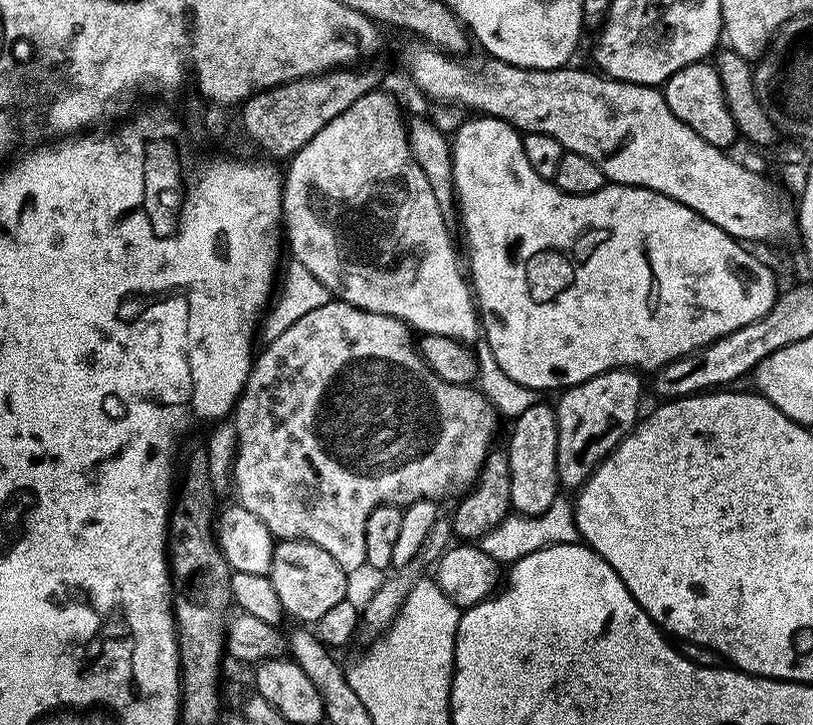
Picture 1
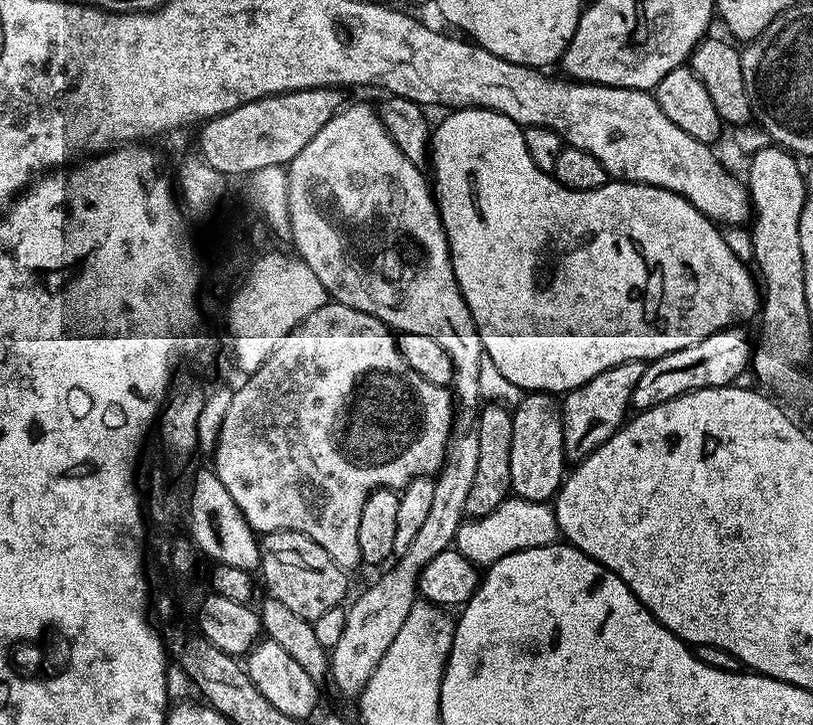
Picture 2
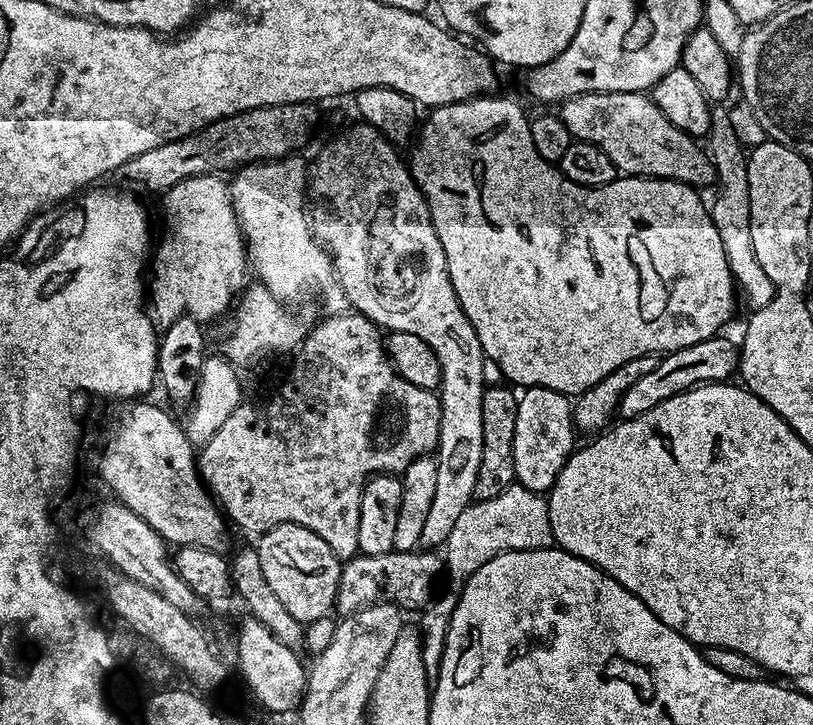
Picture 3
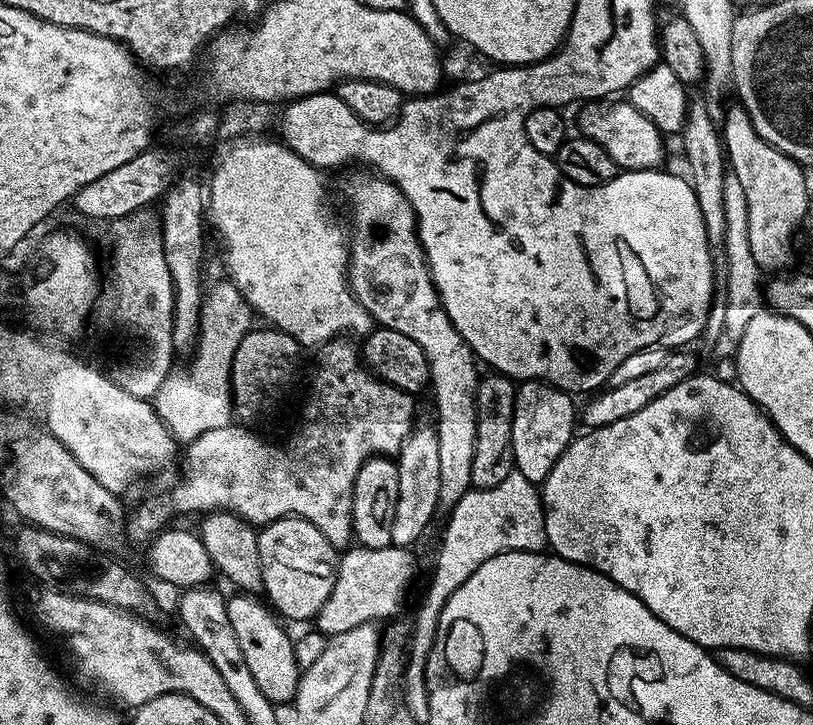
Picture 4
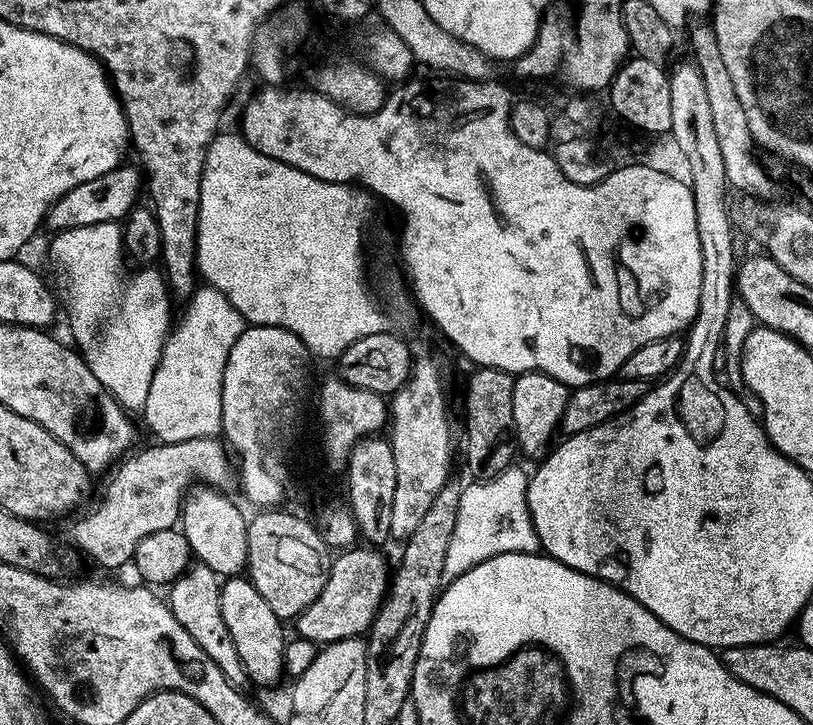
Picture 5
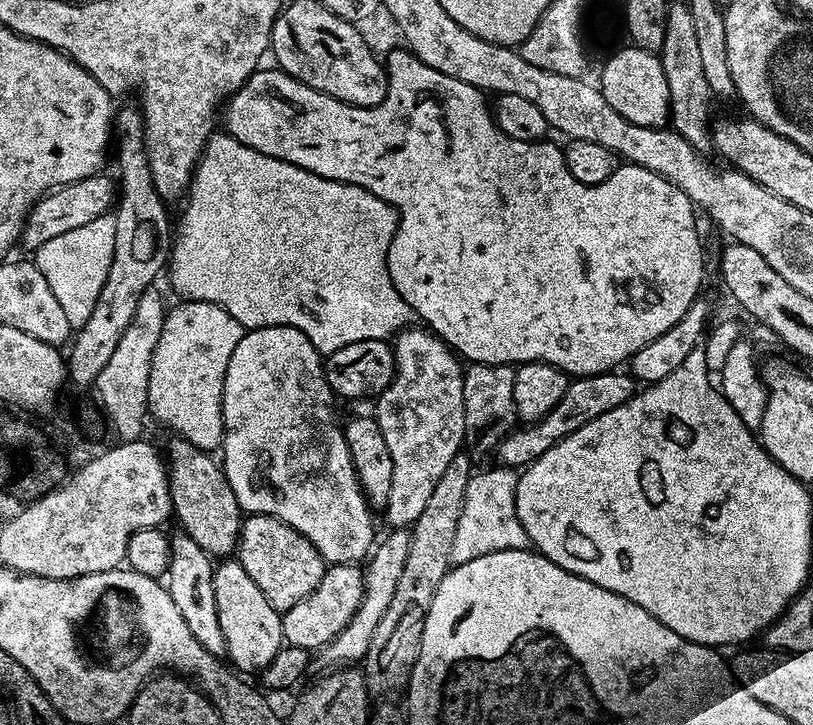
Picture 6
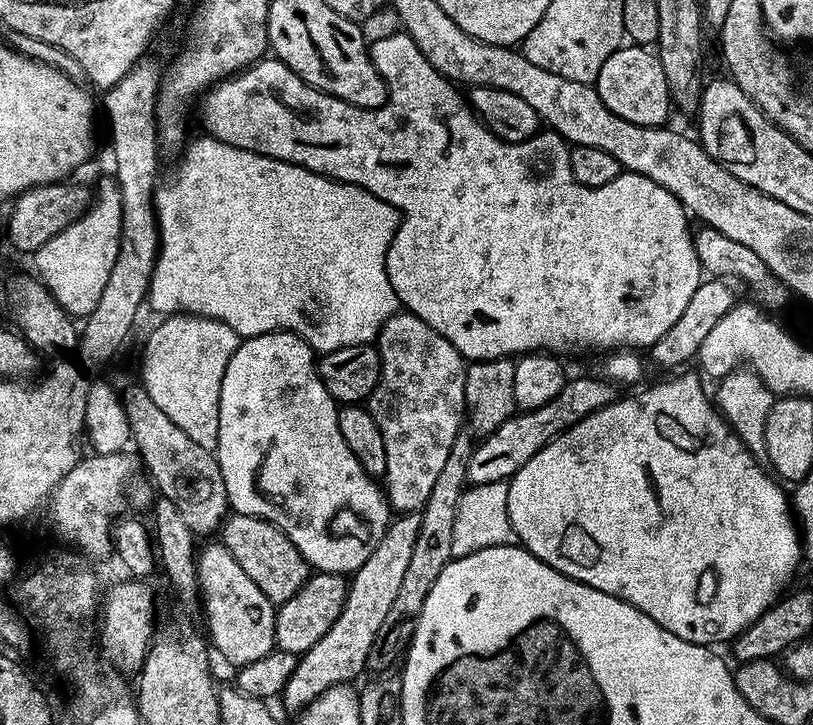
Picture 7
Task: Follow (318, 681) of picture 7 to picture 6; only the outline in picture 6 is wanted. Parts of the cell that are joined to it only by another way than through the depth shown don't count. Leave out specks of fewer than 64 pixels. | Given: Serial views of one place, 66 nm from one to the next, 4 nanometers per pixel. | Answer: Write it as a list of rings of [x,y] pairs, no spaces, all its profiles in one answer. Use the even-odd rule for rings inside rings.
[[[397,528],[389,533],[384,541],[381,539],[375,545],[367,561],[368,568],[363,569],[364,593],[354,618],[350,618],[346,630],[342,630],[342,634],[335,636],[319,653],[321,662],[328,664],[324,666],[352,666],[363,661],[366,650],[370,646],[370,638],[374,638],[374,629],[378,627],[382,614],[386,614],[386,606],[390,606],[390,598],[394,598],[394,586],[398,586],[402,566],[406,566],[406,553],[410,551],[412,534],[406,528]]]

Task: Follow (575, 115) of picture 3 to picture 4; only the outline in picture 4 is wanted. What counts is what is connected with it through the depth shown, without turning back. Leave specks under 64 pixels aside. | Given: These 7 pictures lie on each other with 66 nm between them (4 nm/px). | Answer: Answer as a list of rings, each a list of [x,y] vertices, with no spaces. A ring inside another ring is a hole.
[[[607,99],[597,100],[600,100],[597,104],[588,104],[581,110],[579,135],[598,142],[598,146],[602,146],[602,150],[606,150],[610,158],[614,158],[617,169],[630,172],[643,168],[659,169],[662,133],[656,129],[654,122],[650,122],[650,118],[646,118],[646,114],[642,114],[642,110],[638,110],[633,104],[621,102],[608,105],[604,101]]]

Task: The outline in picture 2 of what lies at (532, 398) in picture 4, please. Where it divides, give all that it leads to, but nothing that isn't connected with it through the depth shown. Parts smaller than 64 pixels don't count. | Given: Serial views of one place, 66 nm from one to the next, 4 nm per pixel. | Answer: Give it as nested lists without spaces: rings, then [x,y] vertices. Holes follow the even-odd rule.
[[[529,392],[512,412],[514,438],[510,438],[510,482],[513,497],[538,502],[551,501],[566,475],[564,422],[562,408],[555,395]]]

